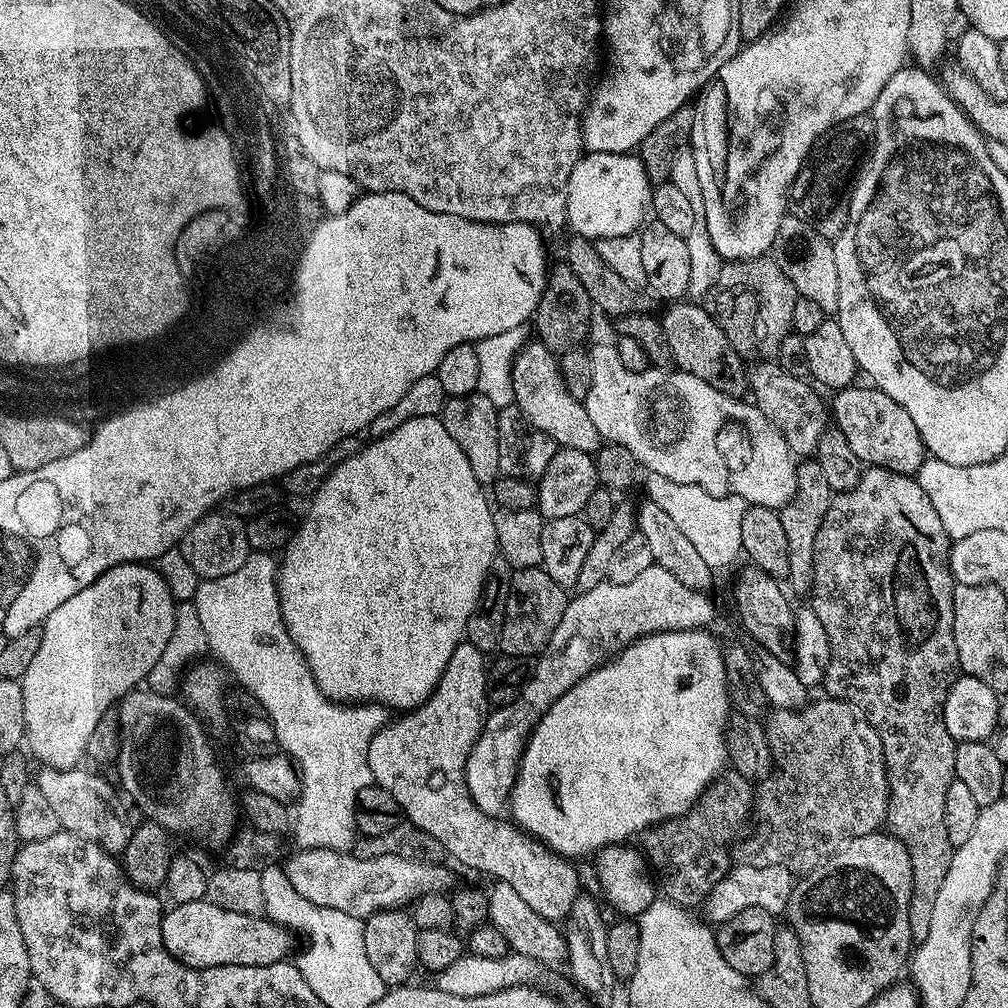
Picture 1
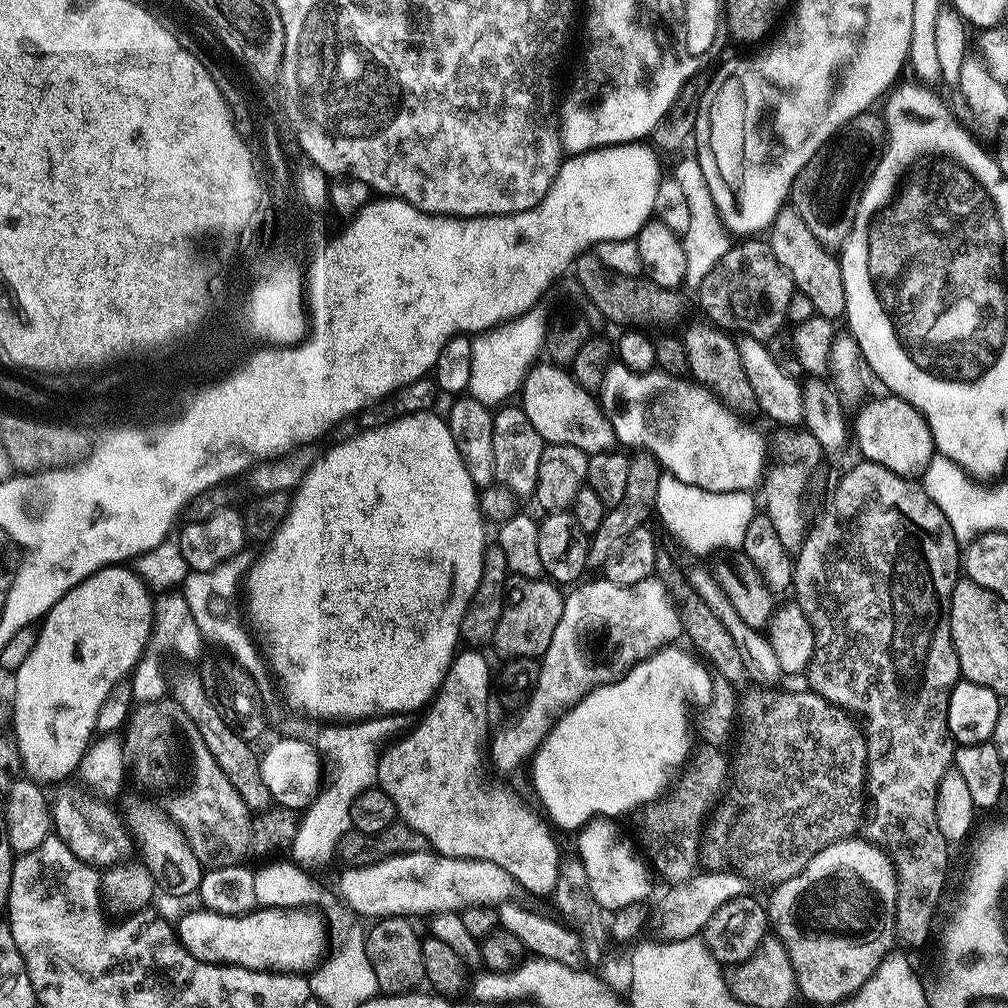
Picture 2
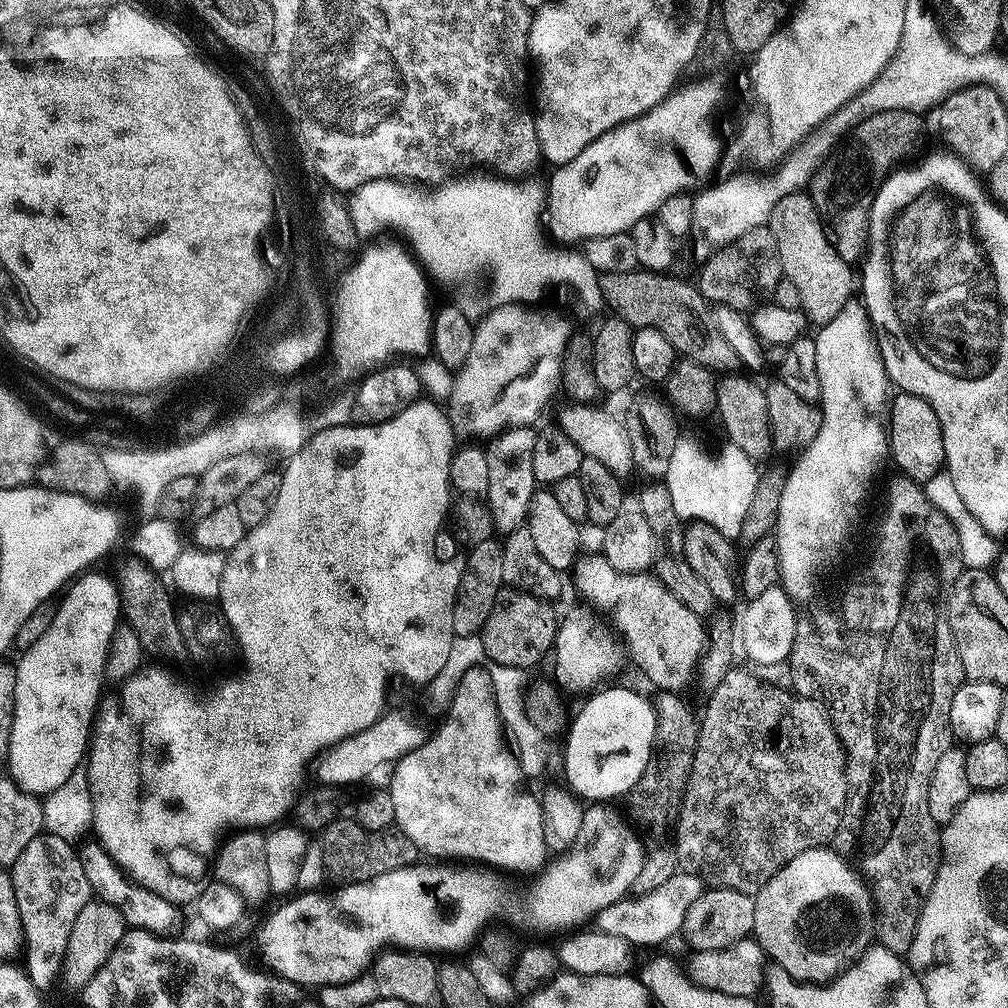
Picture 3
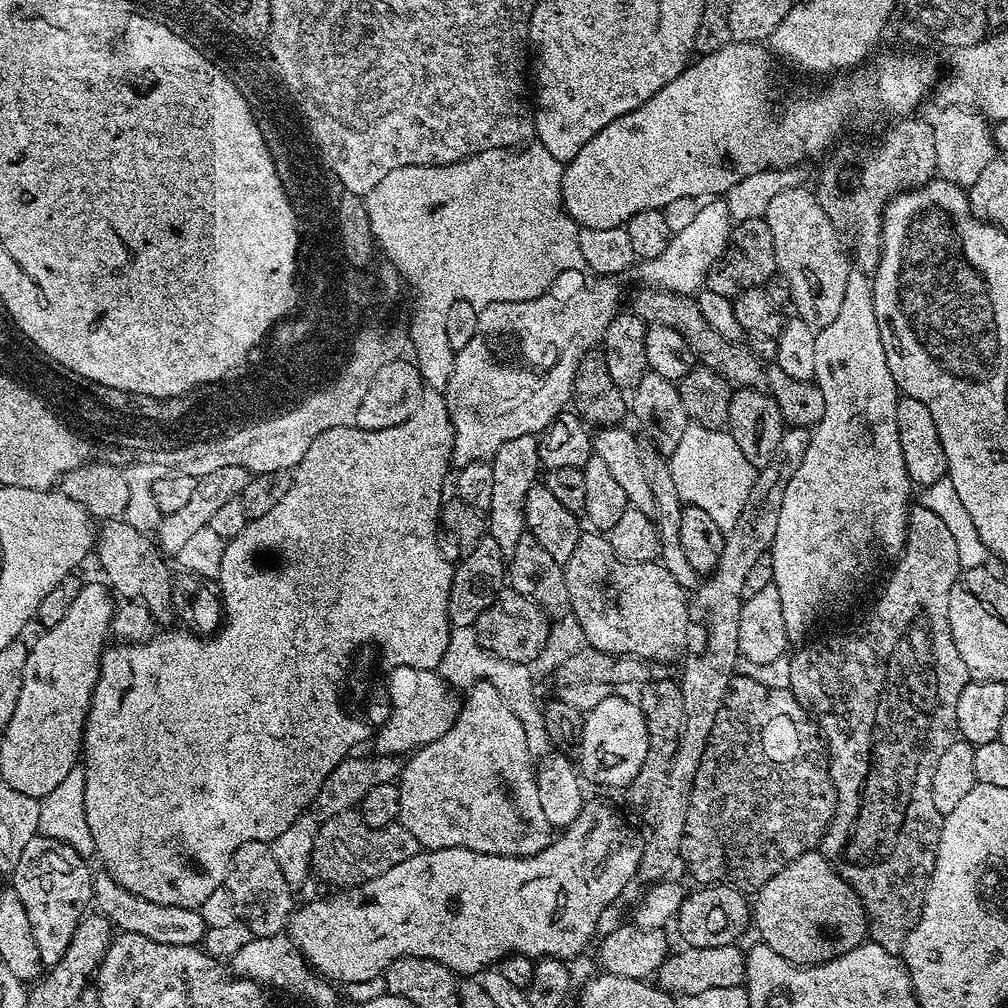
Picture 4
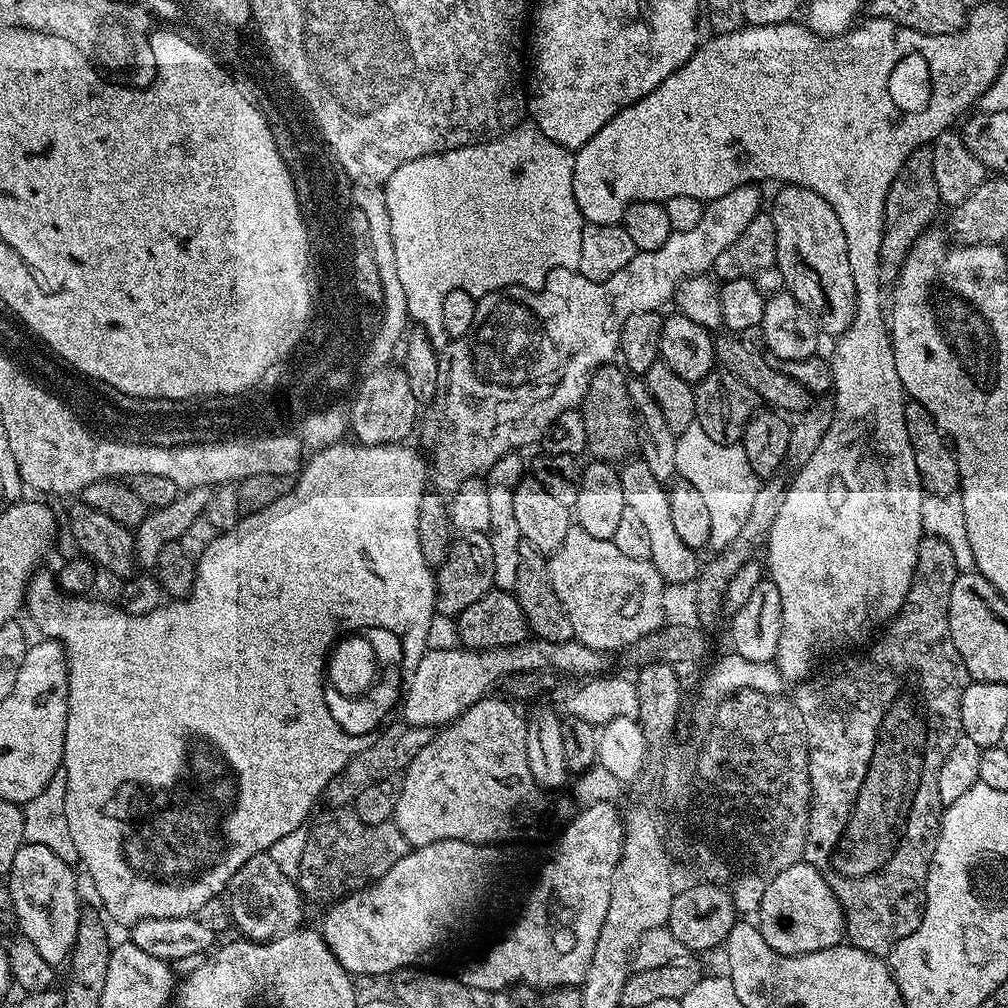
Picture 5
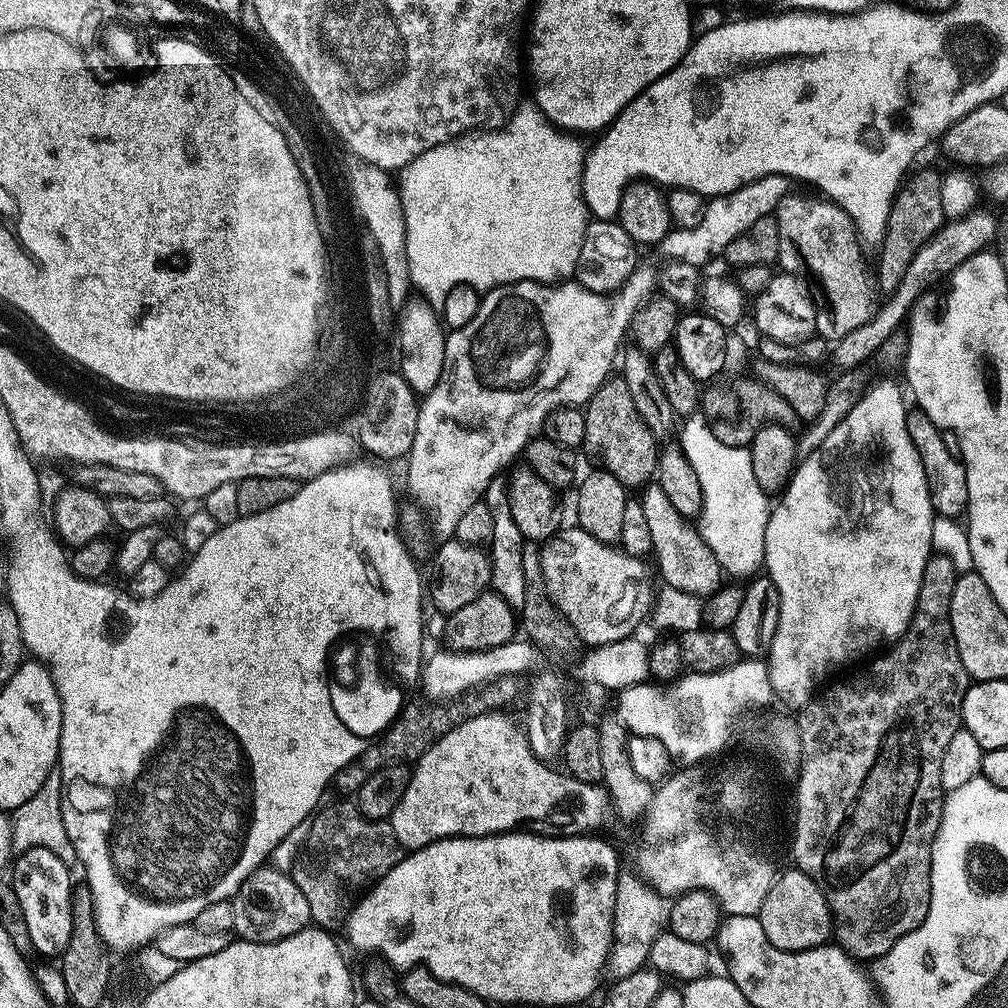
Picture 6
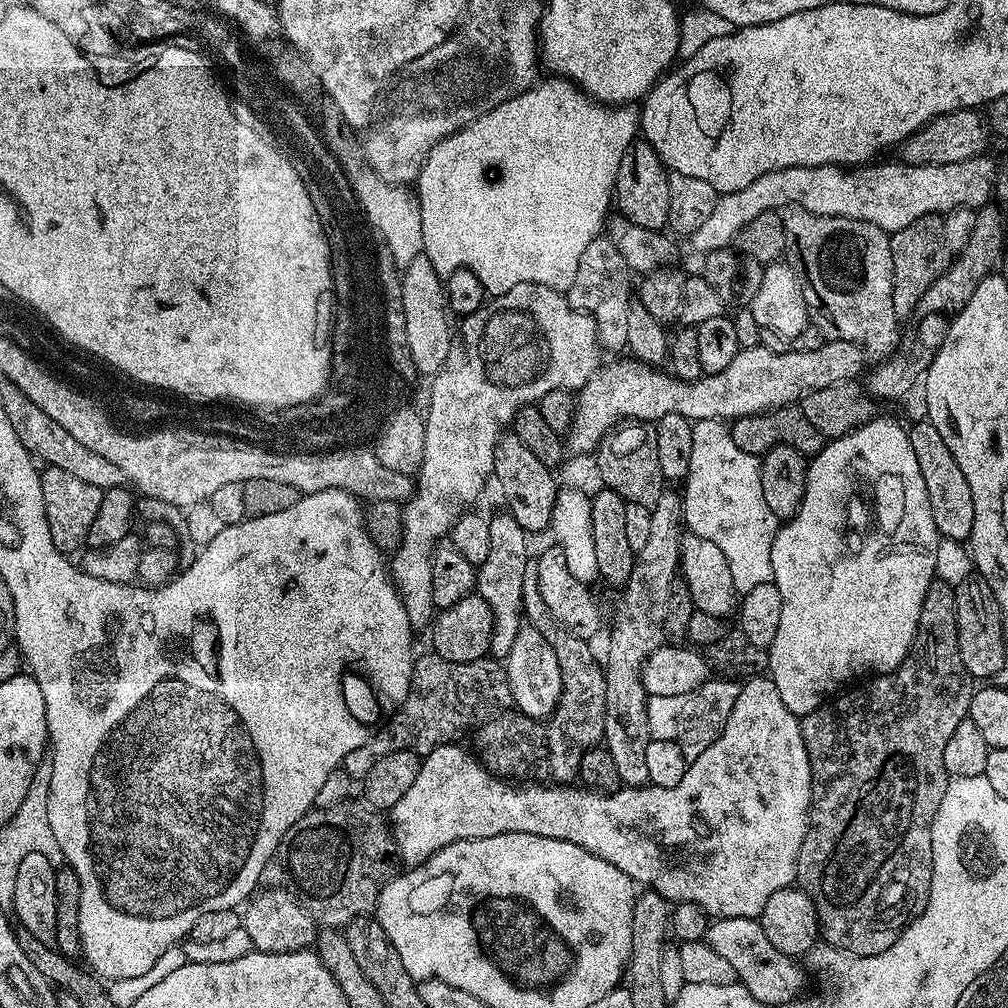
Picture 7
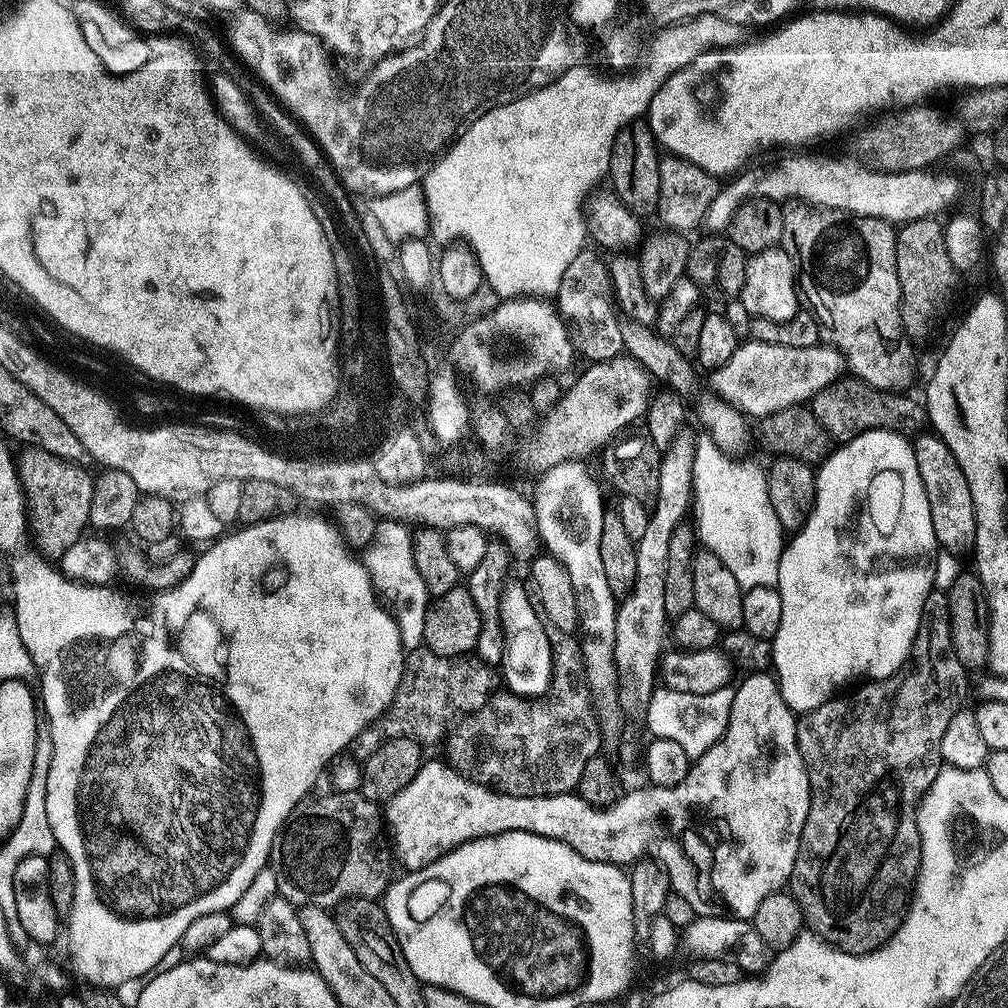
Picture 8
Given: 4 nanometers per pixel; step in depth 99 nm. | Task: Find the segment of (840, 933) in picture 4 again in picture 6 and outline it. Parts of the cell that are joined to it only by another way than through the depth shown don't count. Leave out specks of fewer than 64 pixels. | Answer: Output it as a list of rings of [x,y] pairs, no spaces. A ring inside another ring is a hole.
[[[781,871],[777,875],[774,886],[770,886],[770,894],[766,894],[766,902],[762,902],[758,922],[762,930],[766,930],[766,938],[770,938],[778,950],[805,952],[827,945],[834,929],[832,911],[828,908],[826,898],[806,873],[791,871]]]

